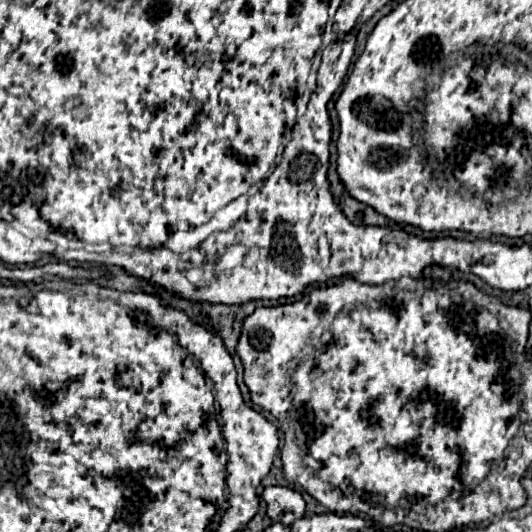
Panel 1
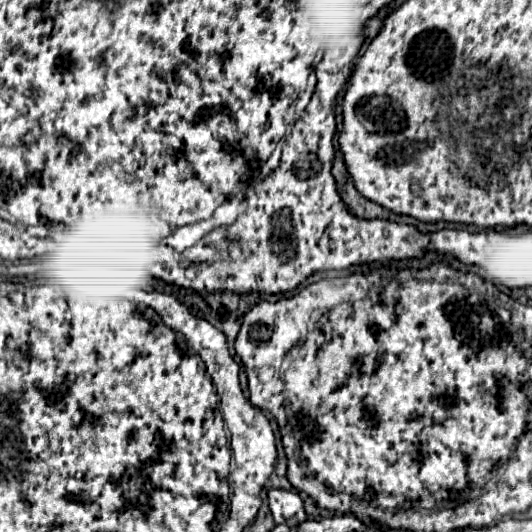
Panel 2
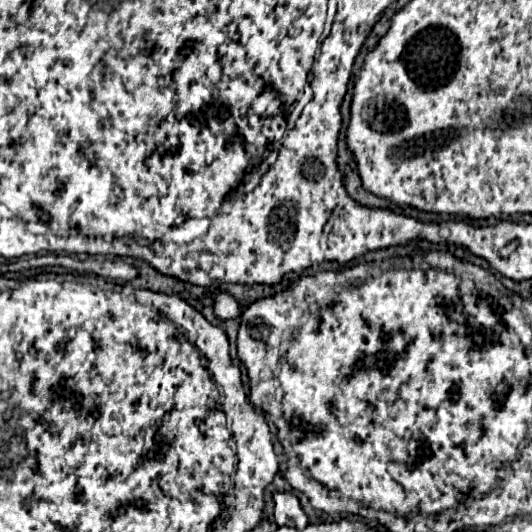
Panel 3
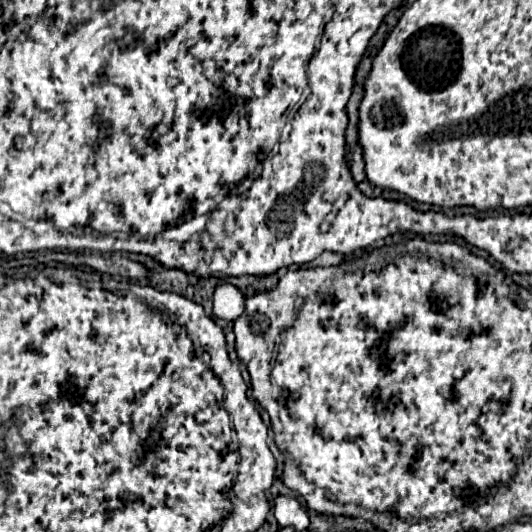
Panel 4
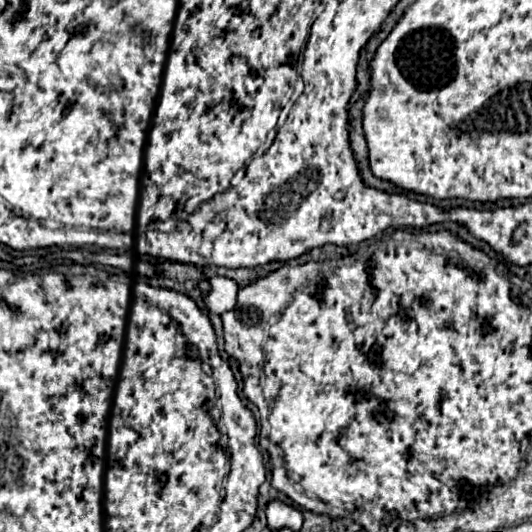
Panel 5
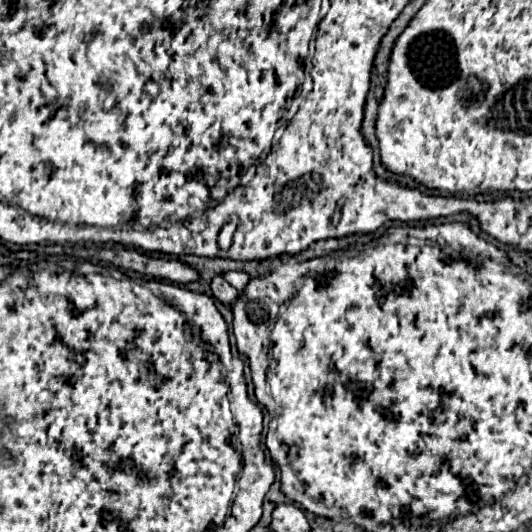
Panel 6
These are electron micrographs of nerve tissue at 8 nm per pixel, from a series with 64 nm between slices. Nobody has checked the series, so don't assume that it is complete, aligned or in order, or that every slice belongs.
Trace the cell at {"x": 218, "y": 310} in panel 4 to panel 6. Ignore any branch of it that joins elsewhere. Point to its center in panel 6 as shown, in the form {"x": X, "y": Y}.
{"x": 238, "y": 280}

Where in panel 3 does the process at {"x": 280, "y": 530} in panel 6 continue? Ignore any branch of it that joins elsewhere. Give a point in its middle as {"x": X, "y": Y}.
{"x": 288, "y": 512}

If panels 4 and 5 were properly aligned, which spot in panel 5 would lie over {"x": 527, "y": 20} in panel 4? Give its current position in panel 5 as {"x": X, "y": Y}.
{"x": 524, "y": 20}

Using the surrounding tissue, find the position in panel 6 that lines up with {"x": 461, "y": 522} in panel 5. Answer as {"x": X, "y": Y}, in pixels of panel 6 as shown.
{"x": 466, "y": 523}

